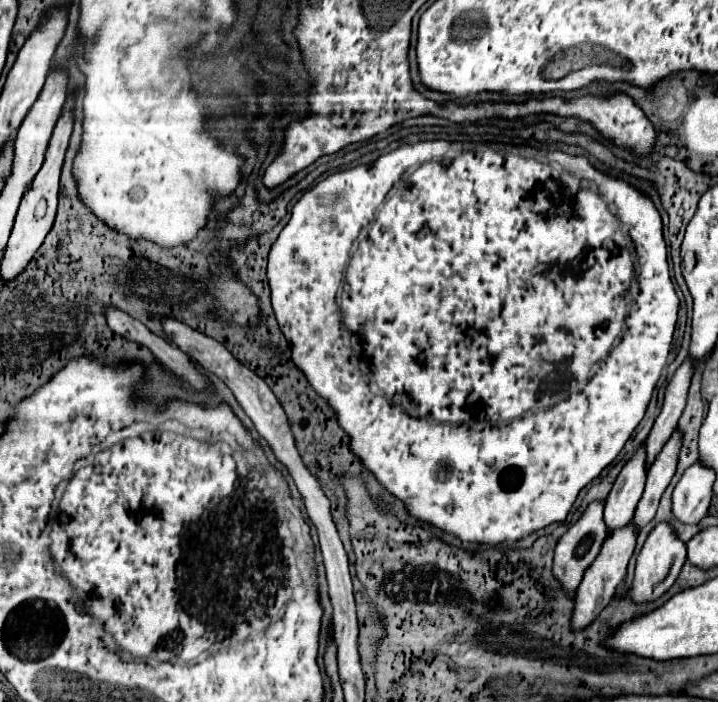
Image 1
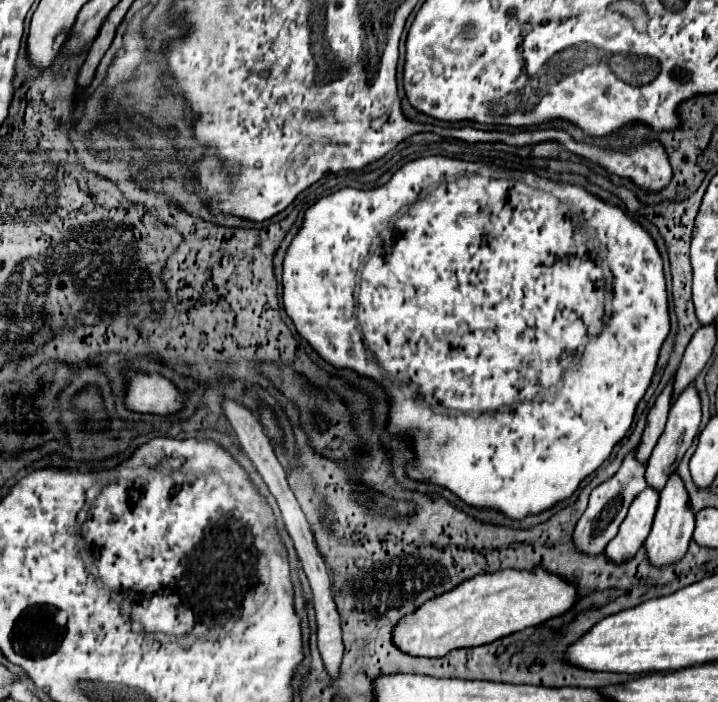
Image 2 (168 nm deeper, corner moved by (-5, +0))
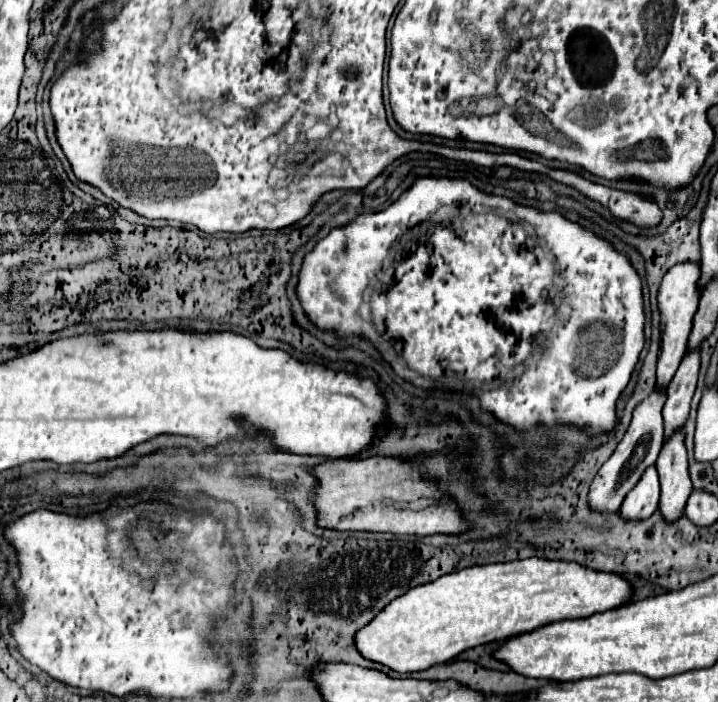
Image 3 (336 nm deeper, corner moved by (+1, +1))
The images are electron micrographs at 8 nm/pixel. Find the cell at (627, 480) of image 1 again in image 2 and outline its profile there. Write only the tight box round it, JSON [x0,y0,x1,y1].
[636,382,672,464]

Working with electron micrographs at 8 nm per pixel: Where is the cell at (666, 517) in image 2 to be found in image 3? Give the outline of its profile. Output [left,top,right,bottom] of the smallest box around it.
[656,427,692,521]

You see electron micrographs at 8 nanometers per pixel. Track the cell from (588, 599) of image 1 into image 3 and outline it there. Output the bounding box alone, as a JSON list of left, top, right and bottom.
[620,465,660,519]

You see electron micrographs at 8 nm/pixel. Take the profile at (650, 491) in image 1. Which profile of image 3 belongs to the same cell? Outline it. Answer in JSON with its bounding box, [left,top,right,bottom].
[664,347,700,435]

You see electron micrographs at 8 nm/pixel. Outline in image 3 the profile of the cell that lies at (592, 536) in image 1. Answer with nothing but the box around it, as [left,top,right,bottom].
[590,387,666,511]

